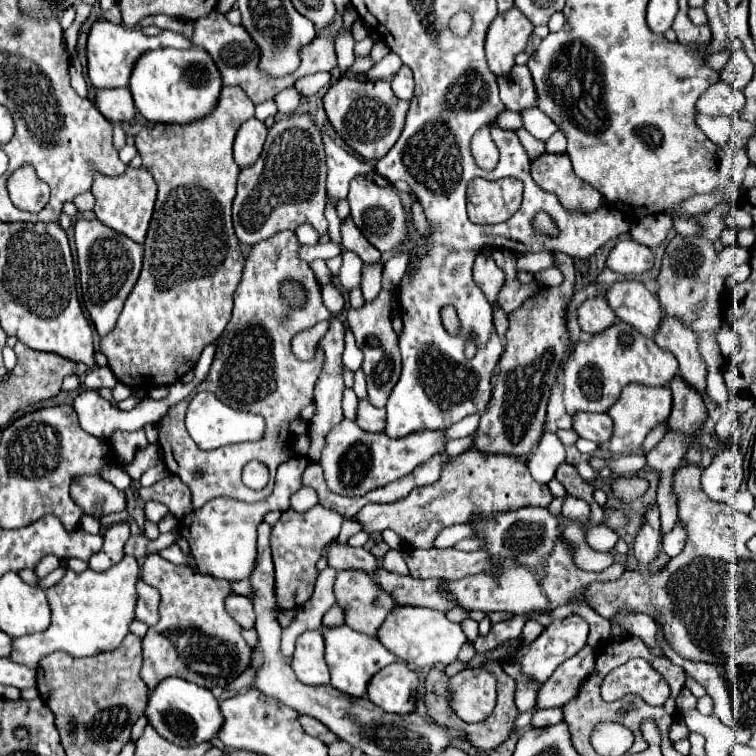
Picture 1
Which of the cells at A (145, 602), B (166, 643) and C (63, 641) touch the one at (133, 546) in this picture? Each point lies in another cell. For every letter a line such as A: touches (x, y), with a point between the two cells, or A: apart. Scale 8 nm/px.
A: apart
B: touches (148, 555)
C: touches (133, 556)

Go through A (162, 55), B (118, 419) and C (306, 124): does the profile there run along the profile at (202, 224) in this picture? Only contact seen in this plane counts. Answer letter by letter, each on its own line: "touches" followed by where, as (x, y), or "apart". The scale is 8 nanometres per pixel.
A: touches (194, 120)
B: touches (200, 354)
C: touches (232, 206)

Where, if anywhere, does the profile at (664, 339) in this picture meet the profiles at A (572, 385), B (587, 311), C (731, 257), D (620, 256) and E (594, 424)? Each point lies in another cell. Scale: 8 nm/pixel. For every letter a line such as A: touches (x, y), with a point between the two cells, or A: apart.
A: touches (669, 352)
B: apart
C: apart
D: apart
E: apart

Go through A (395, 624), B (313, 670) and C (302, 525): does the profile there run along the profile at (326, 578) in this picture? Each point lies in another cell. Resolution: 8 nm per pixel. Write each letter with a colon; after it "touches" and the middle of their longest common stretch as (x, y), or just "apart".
A: apart
B: touches (299, 635)
C: touches (311, 593)

